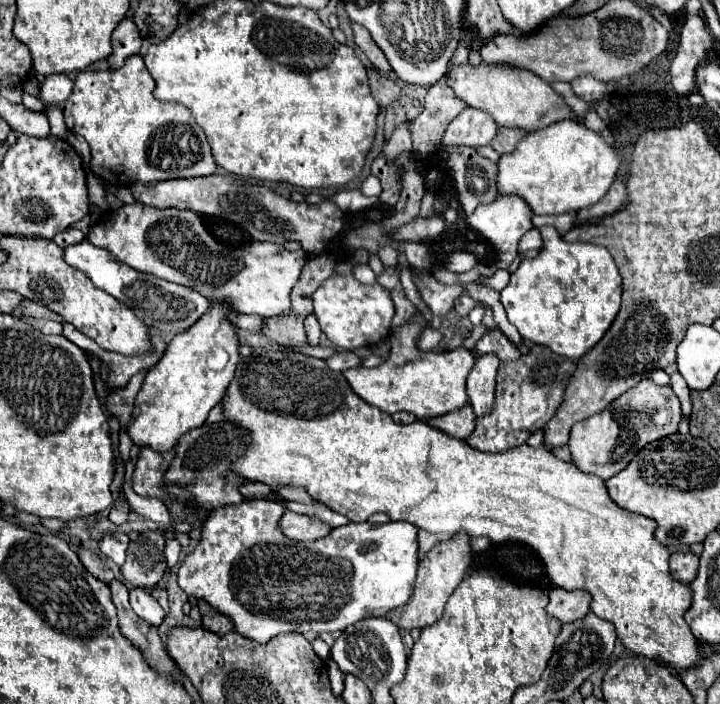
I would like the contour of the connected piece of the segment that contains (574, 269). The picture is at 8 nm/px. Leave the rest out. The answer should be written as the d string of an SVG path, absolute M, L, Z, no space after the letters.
M543 226L539 231L543 239L540 253L534 259L526 259L520 263L520 267L512 273L510 283L500 291L500 301L506 309L508 321L520 331L522 339L546 345L554 353L578 361L604 337L614 317L618 315L622 279L606 247L594 243L568 243L552 226Z

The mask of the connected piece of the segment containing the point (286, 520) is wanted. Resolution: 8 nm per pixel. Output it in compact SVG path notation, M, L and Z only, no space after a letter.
M286 511L280 517L278 525L280 525L282 533L292 541L316 541L316 539L328 535L330 529L332 529L326 523L322 523L320 519L298 515L298 513L292 513L292 511Z

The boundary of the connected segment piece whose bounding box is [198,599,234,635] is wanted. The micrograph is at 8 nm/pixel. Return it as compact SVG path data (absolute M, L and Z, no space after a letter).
M204 599L198 601L198 609L200 609L200 615L202 615L202 627L212 631L212 633L218 633L218 635L226 635L230 631L234 631L234 623L230 617L218 613L214 607L210 607Z

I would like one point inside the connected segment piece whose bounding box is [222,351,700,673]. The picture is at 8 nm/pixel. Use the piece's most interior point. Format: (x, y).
(307, 427)

